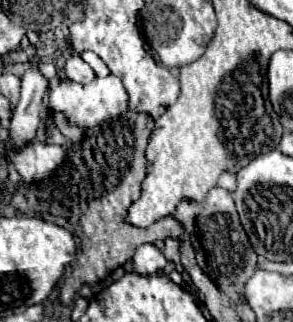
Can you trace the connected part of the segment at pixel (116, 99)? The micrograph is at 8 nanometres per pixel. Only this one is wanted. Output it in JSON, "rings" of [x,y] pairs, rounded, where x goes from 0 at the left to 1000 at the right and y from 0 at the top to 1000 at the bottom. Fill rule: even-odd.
{"rings":[[[372,230],[358,242],[324,242],[311,261],[263,261],[229,242],[208,242],[195,267],[167,286],[167,335],[188,348],[215,348],[242,385],[263,385],[276,398],[331,391],[372,366],[399,366],[399,354],[420,354],[433,342],[433,280],[413,255],[413,242]]]}

